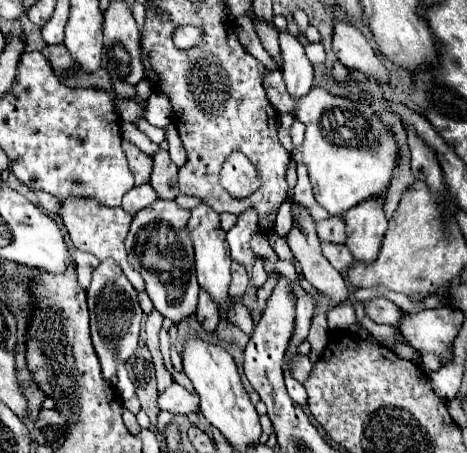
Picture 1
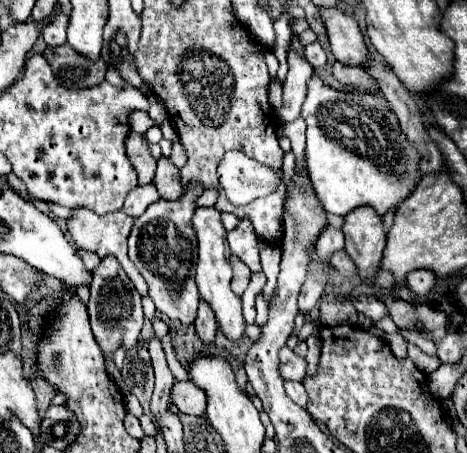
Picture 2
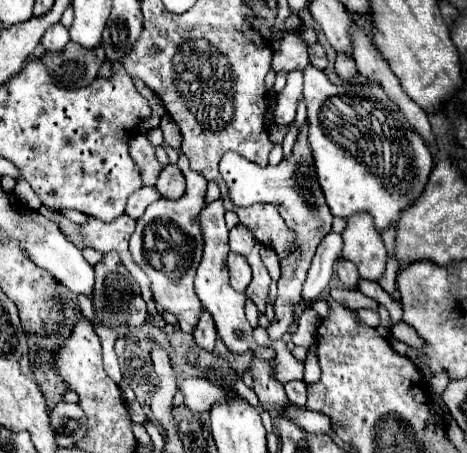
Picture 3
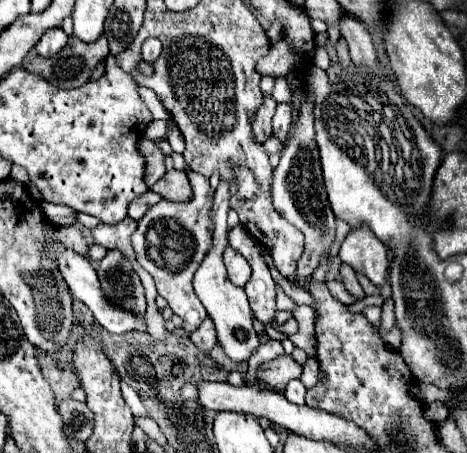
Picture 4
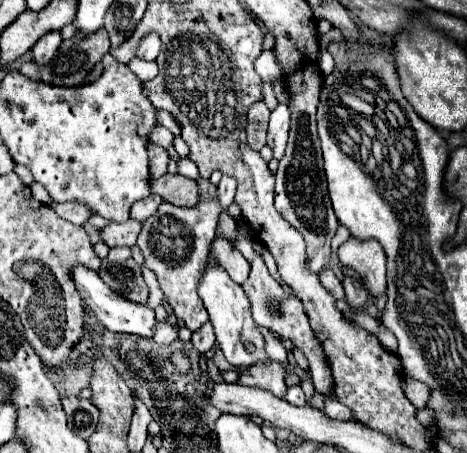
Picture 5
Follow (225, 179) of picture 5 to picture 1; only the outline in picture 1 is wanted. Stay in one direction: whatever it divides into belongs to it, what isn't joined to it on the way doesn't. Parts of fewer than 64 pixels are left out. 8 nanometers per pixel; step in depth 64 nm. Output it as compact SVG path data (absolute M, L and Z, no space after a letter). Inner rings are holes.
M200 204L192 208L192 216L188 220L188 232L192 236L194 252L196 252L196 274L198 274L198 284L204 288L214 304L220 310L220 316L228 320L228 310L234 306L234 298L228 294L230 286L230 254L226 254L226 232L220 226L220 214L212 212L208 204Z

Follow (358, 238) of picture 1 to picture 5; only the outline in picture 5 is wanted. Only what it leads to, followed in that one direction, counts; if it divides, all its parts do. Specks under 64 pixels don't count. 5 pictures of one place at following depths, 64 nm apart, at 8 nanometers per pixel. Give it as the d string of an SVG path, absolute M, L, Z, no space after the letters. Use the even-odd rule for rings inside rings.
M350 238L338 248L338 256L344 266L358 272L370 296L382 296L386 292L386 256L378 240Z

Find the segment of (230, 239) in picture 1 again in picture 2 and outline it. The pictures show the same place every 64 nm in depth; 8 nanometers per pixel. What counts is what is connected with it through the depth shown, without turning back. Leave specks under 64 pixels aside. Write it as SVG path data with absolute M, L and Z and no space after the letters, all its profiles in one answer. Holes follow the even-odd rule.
M240 220L240 224L232 232L228 232L228 242L230 242L232 254L240 256L240 260L244 260L254 274L262 272L258 246L256 246L256 234L252 232L252 226L248 224L248 220Z

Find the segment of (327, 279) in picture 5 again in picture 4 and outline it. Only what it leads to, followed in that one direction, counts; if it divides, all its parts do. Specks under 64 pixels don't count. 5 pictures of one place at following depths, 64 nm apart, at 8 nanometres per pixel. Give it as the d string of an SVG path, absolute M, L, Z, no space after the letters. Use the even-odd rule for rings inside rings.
M326 280L326 286L328 286L328 290L332 292L332 296L334 296L336 300L340 300L342 304L348 306L348 304L354 304L354 302L356 302L356 300L348 294L348 290L344 288L344 284L342 284L340 280L330 280L330 282Z

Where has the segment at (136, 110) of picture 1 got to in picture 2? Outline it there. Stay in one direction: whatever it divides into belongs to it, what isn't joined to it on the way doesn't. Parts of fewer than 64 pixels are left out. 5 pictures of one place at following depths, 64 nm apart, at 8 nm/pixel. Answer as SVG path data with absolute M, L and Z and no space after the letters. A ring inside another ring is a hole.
M134 111L132 118L130 118L130 128L132 128L132 132L139 134L145 134L149 128L156 125L147 112Z

